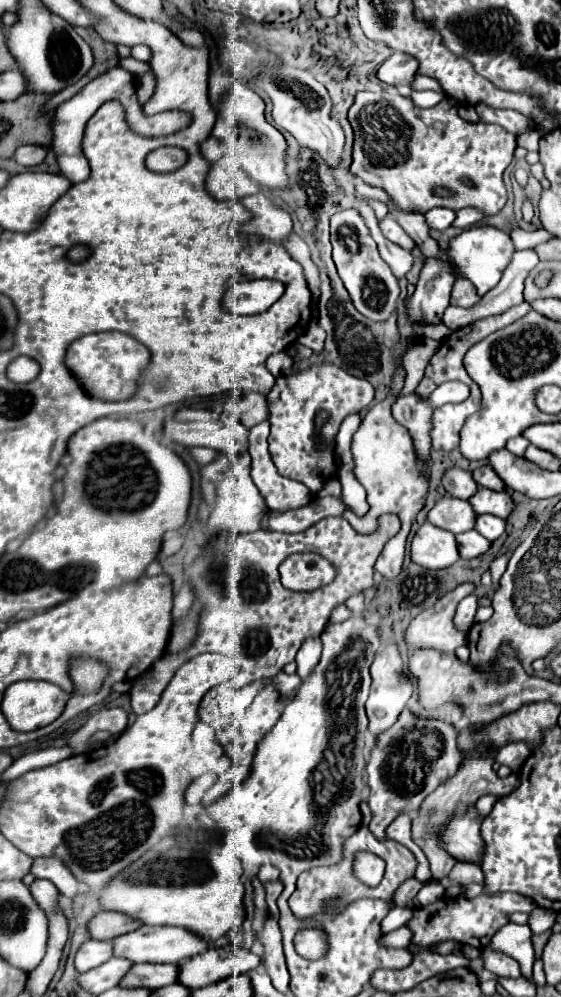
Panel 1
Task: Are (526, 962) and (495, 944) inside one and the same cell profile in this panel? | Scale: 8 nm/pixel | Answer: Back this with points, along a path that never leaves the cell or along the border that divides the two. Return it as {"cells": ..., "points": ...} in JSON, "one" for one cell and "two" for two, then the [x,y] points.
{"cells":"one","points":[[526,959]]}

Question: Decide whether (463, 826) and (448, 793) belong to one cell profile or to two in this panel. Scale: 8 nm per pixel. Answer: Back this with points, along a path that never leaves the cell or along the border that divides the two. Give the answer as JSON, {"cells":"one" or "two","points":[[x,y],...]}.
{"cells":"two","points":[[438,838],[437,833],[438,829],[441,826],[447,824],[452,818],[455,818],[456,816],[463,816],[470,806],[475,806]]}

